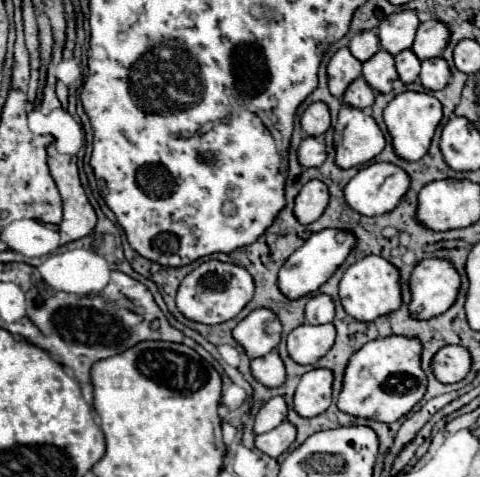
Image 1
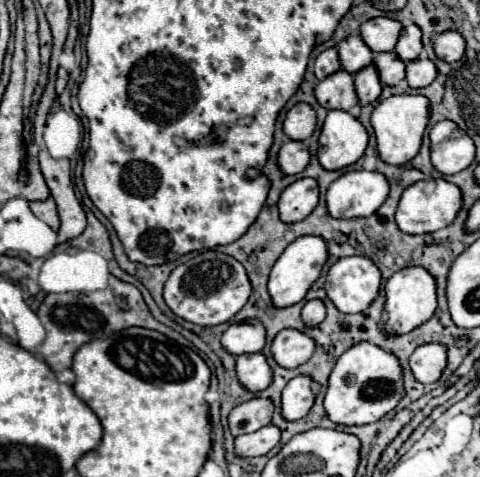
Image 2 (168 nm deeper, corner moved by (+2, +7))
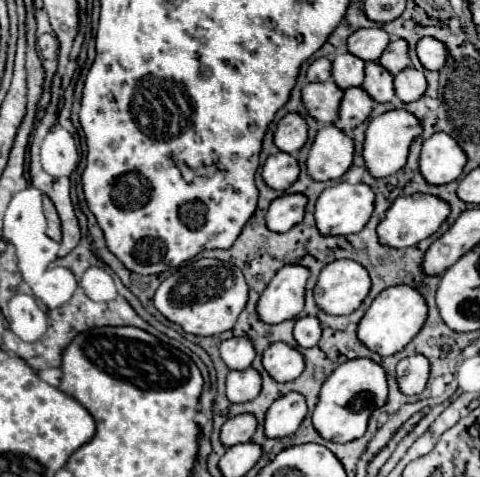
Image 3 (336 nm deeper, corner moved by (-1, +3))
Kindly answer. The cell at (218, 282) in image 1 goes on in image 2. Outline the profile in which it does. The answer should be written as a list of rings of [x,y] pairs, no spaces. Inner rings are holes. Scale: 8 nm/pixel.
[[[202,251],[170,273],[164,285],[164,301],[176,317],[202,327],[212,327],[230,321],[246,305],[250,291],[252,287],[240,261],[226,253]]]

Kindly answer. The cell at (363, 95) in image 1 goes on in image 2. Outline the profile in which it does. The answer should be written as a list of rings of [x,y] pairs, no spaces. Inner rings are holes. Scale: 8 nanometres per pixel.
[[[342,69],[318,81],[318,85],[314,87],[314,95],[324,109],[348,111],[350,107],[358,103],[356,89],[354,89],[354,77]]]

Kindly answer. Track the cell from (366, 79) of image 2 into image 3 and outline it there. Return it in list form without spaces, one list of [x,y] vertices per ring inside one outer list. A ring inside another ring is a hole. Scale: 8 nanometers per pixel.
[[[363,87],[345,89],[345,97],[341,101],[339,121],[335,121],[335,125],[339,129],[351,131],[369,117],[371,109],[373,109],[373,99],[369,97],[369,93]]]

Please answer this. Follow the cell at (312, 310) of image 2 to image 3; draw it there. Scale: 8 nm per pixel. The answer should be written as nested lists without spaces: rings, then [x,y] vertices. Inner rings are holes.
[[[299,317],[297,323],[295,323],[295,339],[301,347],[315,347],[321,339],[321,333],[323,333],[323,327],[319,323],[317,317]]]

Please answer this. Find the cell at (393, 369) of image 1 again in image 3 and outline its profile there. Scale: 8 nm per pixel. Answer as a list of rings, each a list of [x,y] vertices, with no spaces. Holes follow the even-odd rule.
[[[357,357],[341,363],[323,383],[319,393],[319,403],[313,411],[315,429],[331,441],[347,443],[365,435],[369,417],[375,409],[381,409],[387,403],[387,371],[373,359]]]

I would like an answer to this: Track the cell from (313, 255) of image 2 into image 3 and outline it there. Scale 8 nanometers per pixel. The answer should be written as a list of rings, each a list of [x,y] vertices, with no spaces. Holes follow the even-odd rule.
[[[285,265],[281,267],[267,289],[261,293],[257,303],[257,313],[261,321],[275,325],[297,317],[305,307],[305,285],[309,279],[309,269],[305,265]]]

